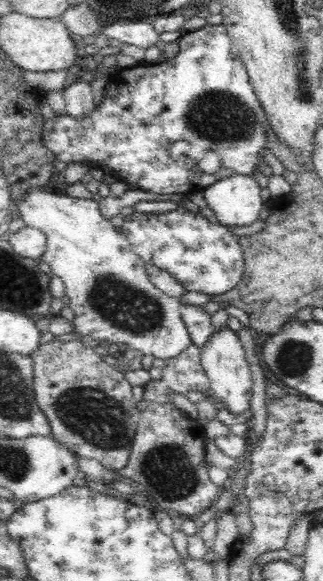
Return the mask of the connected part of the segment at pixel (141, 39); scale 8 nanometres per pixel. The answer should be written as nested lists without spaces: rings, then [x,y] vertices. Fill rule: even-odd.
[[[150,19],[116,21],[106,24],[102,30],[109,39],[116,38],[121,44],[131,44],[144,50],[154,46],[160,40],[158,31]]]

